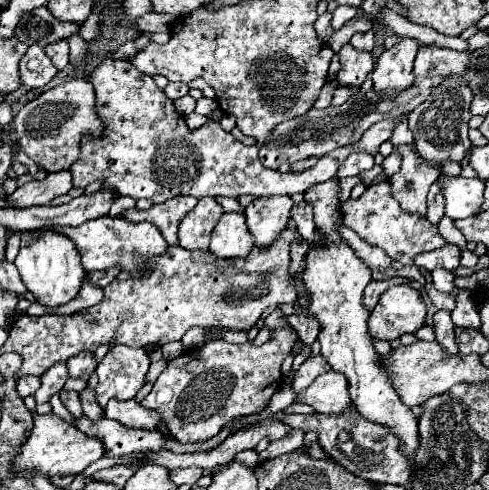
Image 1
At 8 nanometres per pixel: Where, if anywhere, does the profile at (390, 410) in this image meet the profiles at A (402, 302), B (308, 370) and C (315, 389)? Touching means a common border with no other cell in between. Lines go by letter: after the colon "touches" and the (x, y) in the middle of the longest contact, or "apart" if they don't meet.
A: touches (367, 327)
B: touches (325, 361)
C: touches (346, 382)

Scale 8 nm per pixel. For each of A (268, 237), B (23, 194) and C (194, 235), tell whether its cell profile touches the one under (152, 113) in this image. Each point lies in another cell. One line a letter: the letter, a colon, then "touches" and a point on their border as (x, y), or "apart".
A: touches (273, 195)
B: touches (71, 177)
C: touches (207, 196)

